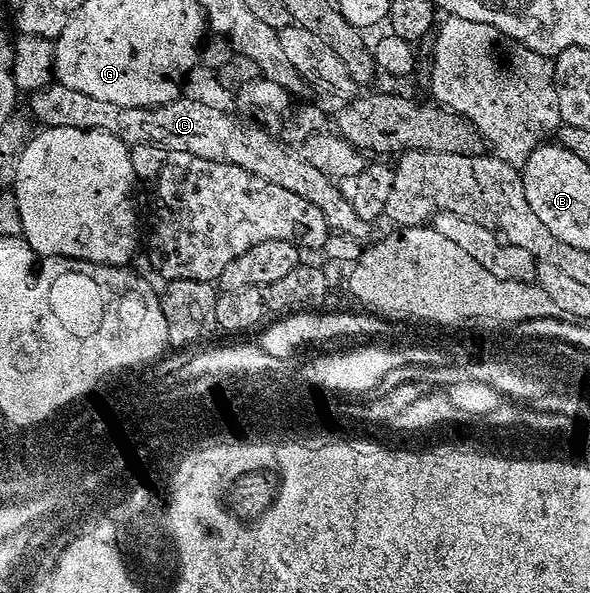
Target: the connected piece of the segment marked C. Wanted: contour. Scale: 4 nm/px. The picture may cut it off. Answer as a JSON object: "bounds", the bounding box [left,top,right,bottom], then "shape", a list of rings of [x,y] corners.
{"bounds":[28,81,371,241],"shape":[[[50,81],[46,87],[32,92],[28,96],[29,111],[41,122],[42,128],[62,127],[63,129],[87,129],[111,133],[119,137],[130,148],[135,145],[155,145],[172,151],[186,151],[195,157],[203,157],[220,163],[239,165],[271,185],[279,185],[290,193],[297,193],[315,205],[329,222],[336,234],[350,235],[358,241],[365,241],[371,230],[371,224],[363,221],[355,213],[354,202],[348,194],[340,191],[338,184],[329,179],[315,165],[303,161],[296,151],[289,150],[280,138],[272,139],[261,127],[252,127],[249,123],[240,123],[232,119],[225,111],[212,107],[209,103],[200,103],[197,99],[172,99],[158,107],[132,107],[115,105],[112,101],[98,101],[87,93],[67,89],[67,85]]]}

